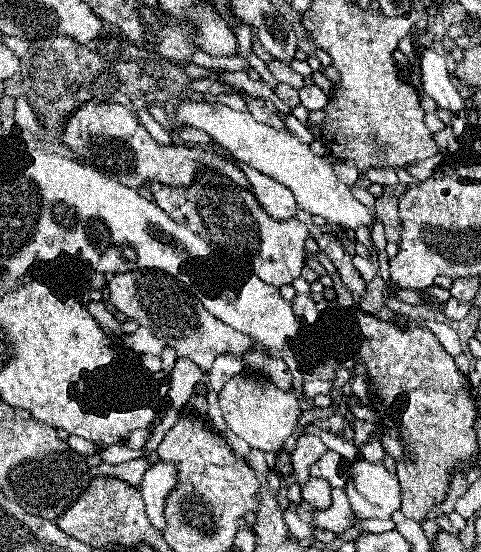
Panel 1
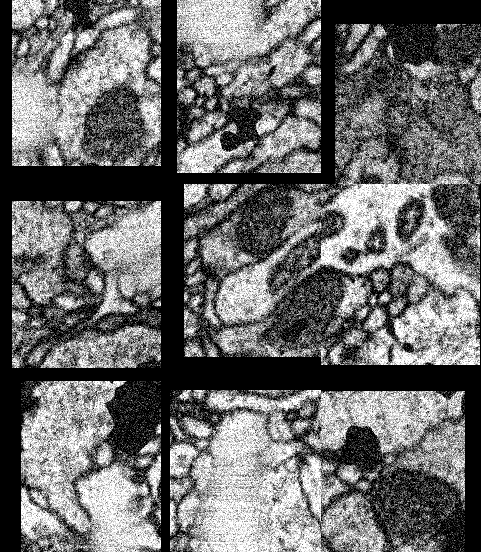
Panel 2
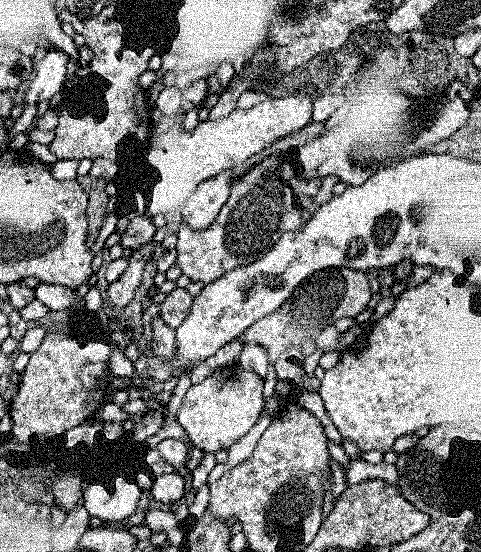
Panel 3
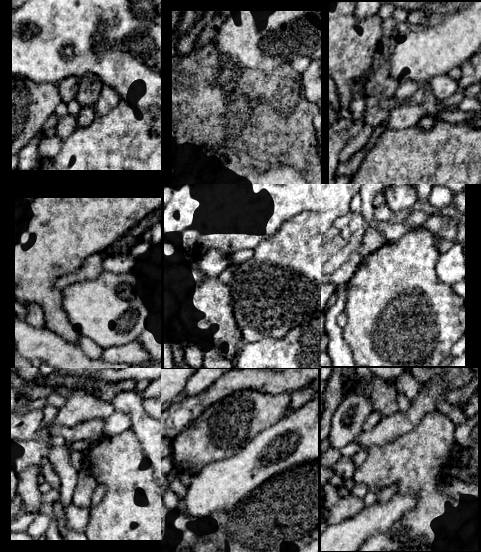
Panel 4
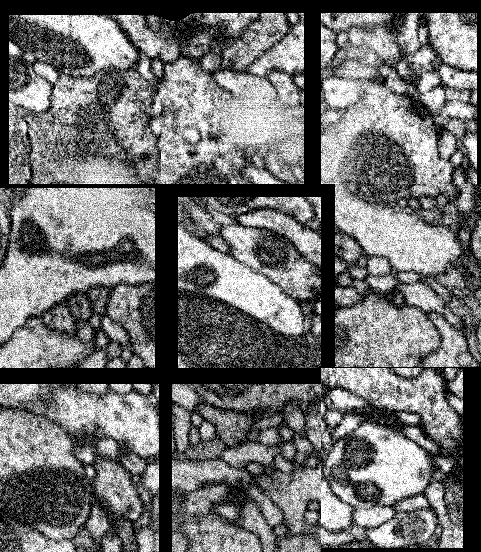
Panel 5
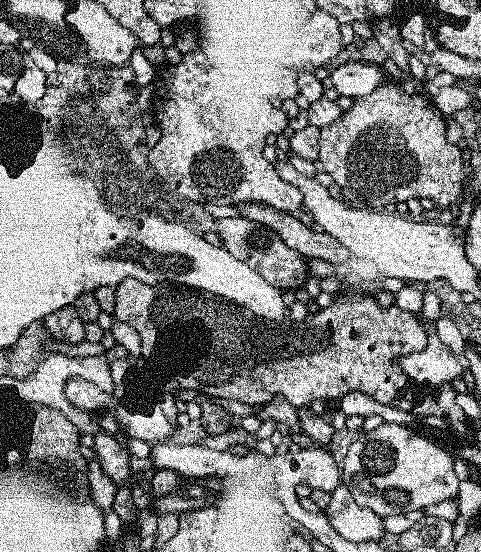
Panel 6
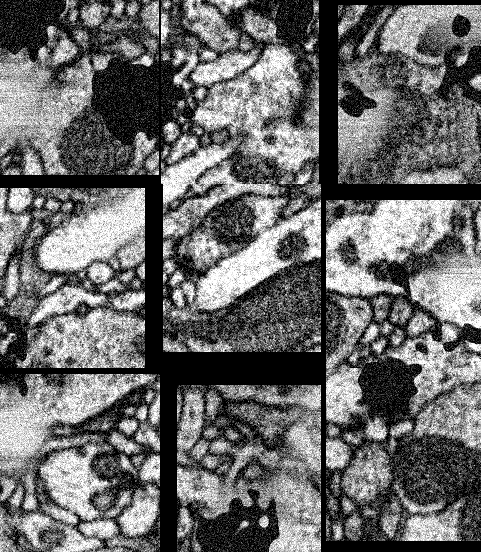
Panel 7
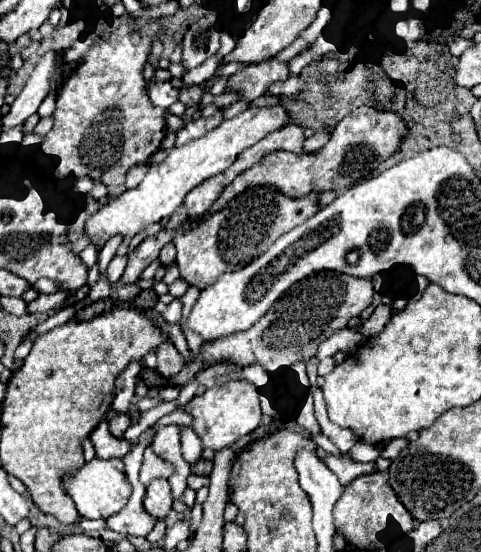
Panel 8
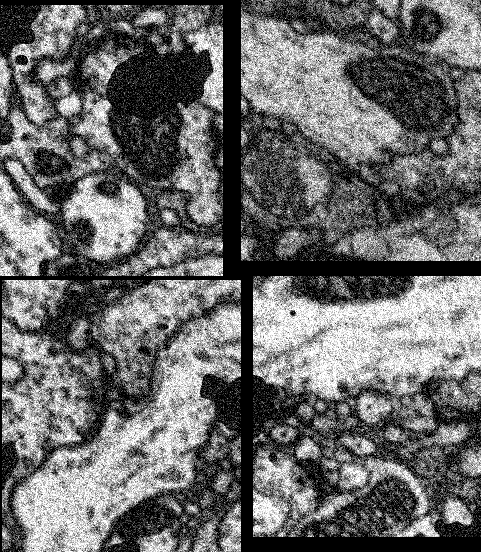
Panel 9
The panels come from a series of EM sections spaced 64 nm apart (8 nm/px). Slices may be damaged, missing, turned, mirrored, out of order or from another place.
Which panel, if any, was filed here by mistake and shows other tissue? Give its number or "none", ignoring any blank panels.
9

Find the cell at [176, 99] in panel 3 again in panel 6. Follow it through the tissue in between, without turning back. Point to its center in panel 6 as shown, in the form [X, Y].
[354, 80]

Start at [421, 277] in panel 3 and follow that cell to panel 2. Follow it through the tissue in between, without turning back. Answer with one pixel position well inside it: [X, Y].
[420, 284]

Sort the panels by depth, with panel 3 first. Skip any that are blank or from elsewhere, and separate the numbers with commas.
3, 1, 8, 2, 4, 7, 5, 6

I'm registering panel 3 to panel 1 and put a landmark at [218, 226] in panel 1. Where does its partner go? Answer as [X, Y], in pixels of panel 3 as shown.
[262, 226]

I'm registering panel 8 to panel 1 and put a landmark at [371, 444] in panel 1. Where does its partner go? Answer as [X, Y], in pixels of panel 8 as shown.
[109, 444]

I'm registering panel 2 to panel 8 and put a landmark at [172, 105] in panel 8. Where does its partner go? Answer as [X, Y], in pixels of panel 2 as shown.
[188, 94]

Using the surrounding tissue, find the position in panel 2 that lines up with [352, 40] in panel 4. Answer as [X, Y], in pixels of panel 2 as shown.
[34, 238]

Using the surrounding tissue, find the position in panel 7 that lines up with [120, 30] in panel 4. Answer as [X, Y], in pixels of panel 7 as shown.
[435, 245]

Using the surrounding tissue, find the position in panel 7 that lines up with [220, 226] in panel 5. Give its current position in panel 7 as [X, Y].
[280, 198]

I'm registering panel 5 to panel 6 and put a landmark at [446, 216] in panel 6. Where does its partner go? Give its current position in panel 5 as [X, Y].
[460, 214]

